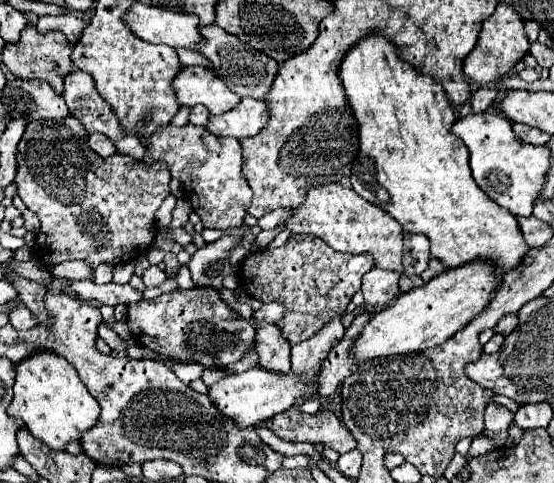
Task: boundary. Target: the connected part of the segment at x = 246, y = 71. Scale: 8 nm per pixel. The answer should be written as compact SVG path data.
M208 25L208 27L200 27L200 35L202 35L202 43L208 43L202 47L202 55L206 59L210 59L216 75L240 97L254 97L254 99L264 99L266 93L270 91L276 73L278 73L278 63L274 59L270 59L266 53L256 51L254 47L250 47L248 43L240 41L238 37L222 31L216 25Z

